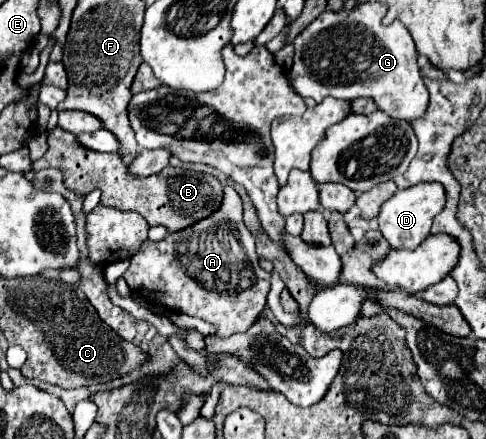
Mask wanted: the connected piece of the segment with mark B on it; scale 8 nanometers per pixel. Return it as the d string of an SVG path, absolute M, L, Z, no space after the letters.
M56 126L54 132L48 134L48 150L41 159L32 163L32 171L38 172L44 168L58 168L64 174L64 186L76 194L88 194L92 190L102 192L102 204L114 206L118 210L134 210L142 214L150 226L162 224L168 232L182 230L220 206L222 200L222 184L212 174L190 172L184 168L164 168L158 174L148 178L132 176L130 166L120 160L120 154L104 154L92 152L82 144L76 144L76 136L64 132Z

